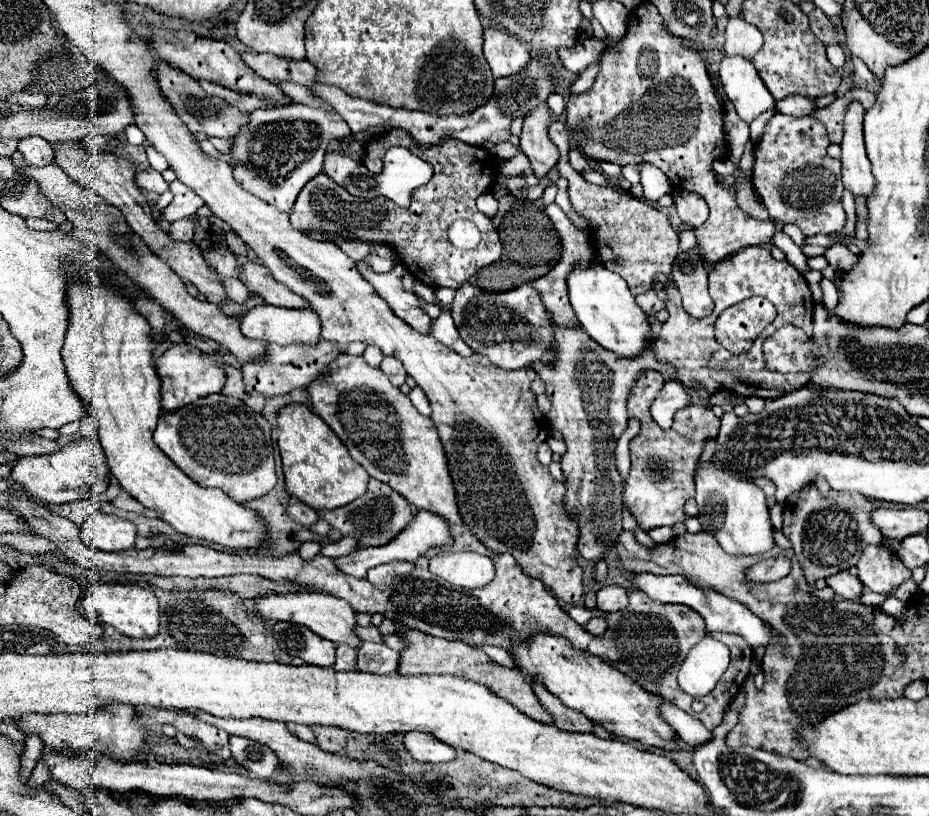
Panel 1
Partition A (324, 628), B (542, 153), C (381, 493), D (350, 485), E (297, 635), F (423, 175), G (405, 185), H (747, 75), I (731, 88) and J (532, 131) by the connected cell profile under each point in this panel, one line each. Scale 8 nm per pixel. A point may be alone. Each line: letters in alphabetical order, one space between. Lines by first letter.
A
B J
C
D
E
F G
H I

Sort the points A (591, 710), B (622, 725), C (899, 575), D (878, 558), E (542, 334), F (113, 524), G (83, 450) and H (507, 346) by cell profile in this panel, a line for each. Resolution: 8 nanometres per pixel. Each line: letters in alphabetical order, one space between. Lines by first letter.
A B
C D
E H
F
G

